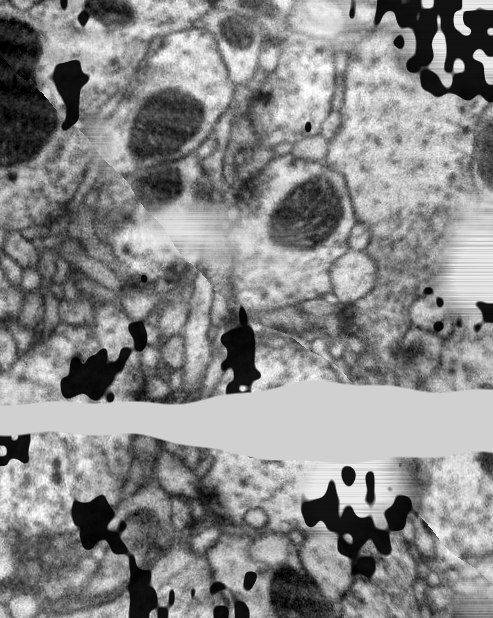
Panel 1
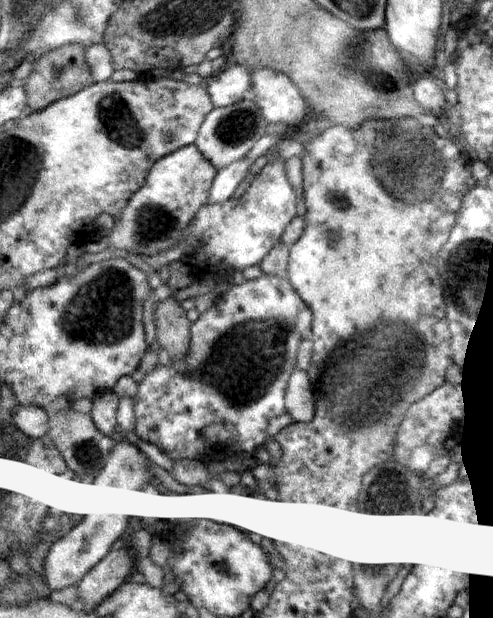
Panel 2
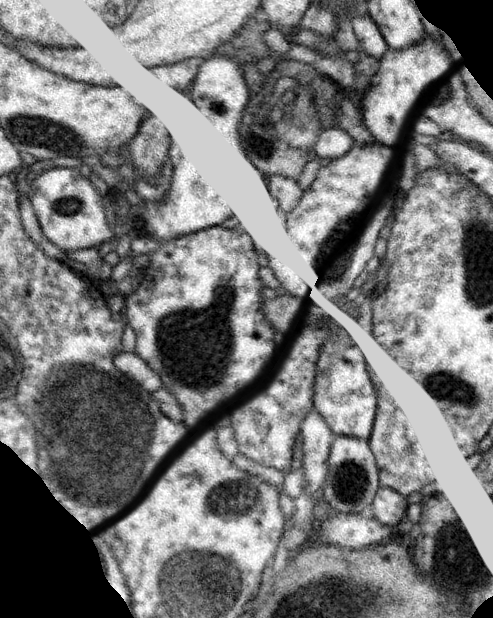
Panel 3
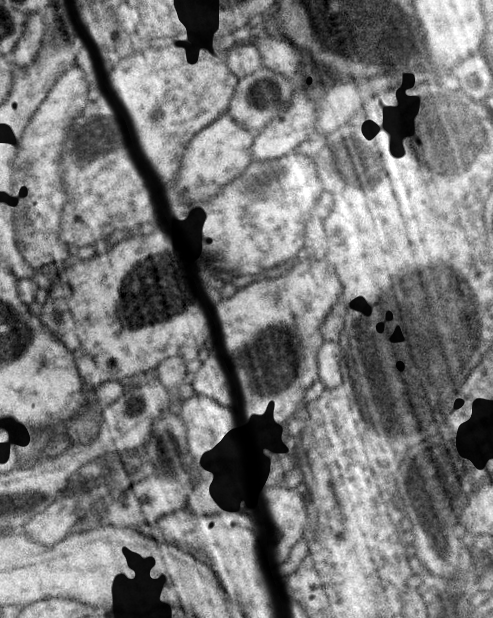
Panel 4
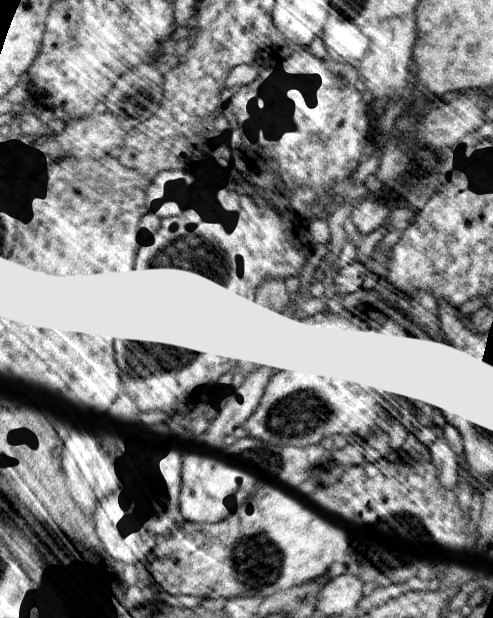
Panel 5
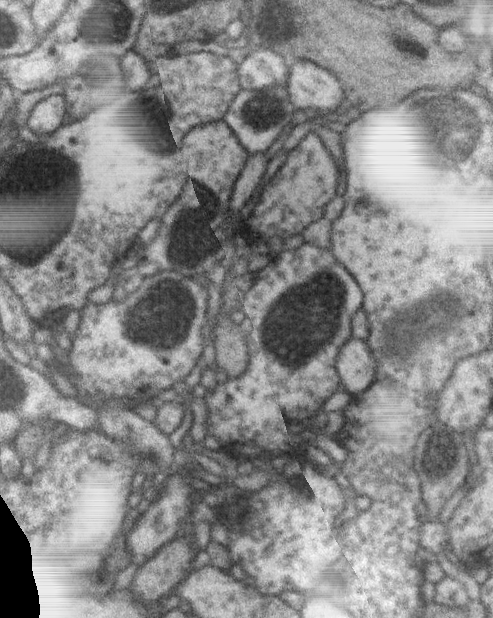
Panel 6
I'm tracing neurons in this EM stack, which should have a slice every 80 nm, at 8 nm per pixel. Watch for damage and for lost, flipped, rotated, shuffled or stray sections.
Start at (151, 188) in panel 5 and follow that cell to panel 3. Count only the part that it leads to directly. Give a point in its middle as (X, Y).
(131, 366)

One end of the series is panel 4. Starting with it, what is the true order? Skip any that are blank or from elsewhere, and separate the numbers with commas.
4, 3, 2, 6, 5, 1

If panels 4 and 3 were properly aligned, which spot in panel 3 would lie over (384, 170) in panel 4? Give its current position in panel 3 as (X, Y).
(213, 518)

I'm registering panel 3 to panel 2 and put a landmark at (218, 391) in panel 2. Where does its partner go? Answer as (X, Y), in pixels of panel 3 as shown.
(195, 315)

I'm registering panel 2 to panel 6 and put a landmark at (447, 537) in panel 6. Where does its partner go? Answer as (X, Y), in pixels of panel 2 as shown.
(375, 616)

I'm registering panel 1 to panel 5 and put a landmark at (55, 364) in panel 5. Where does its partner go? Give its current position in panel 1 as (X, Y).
(391, 147)

